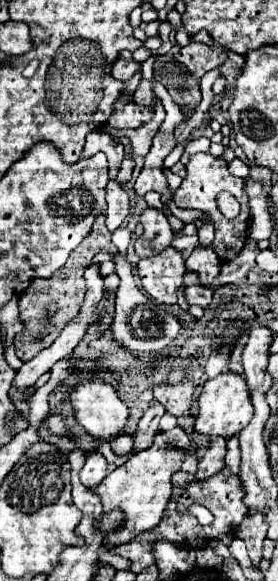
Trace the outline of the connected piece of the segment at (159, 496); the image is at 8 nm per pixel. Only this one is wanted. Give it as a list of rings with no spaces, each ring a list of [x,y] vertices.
[[[176,426],[174,430],[168,430],[168,432],[158,432],[154,438],[154,444],[148,450],[142,450],[142,452],[130,456],[130,460],[126,464],[112,470],[104,478],[104,482],[100,482],[100,486],[96,486],[94,492],[102,500],[104,514],[108,514],[112,510],[122,510],[122,514],[124,514],[122,526],[118,530],[106,534],[106,538],[104,538],[104,546],[108,550],[122,542],[130,542],[138,534],[150,532],[158,526],[158,522],[162,520],[162,514],[166,510],[166,504],[172,496],[170,478],[176,470],[180,470],[182,456],[186,452],[196,452],[192,448],[194,448],[192,442],[188,440],[186,432],[180,426]]]

